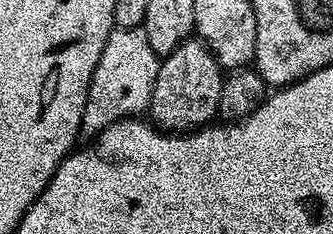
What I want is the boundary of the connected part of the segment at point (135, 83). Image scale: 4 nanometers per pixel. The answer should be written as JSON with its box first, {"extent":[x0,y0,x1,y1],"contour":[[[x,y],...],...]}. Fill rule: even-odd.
{"extent":[81,29,160,136],"contour":[[[145,29],[111,30],[108,44],[104,44],[104,52],[100,52],[100,64],[96,64],[96,72],[92,72],[92,84],[88,88],[88,100],[84,104],[81,133],[93,136],[122,118],[145,115],[150,109],[159,61],[160,56],[152,52],[152,44],[148,44]]]}

